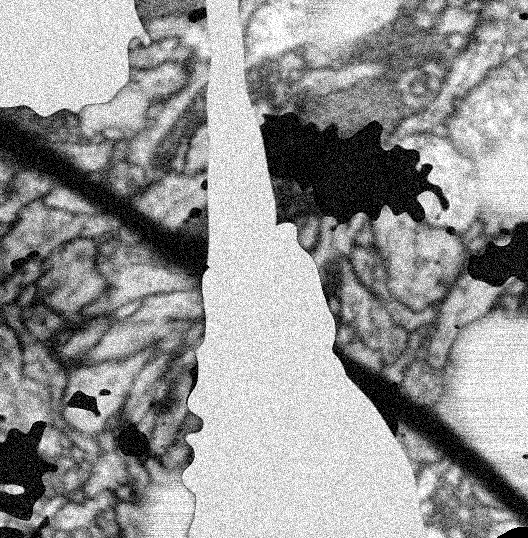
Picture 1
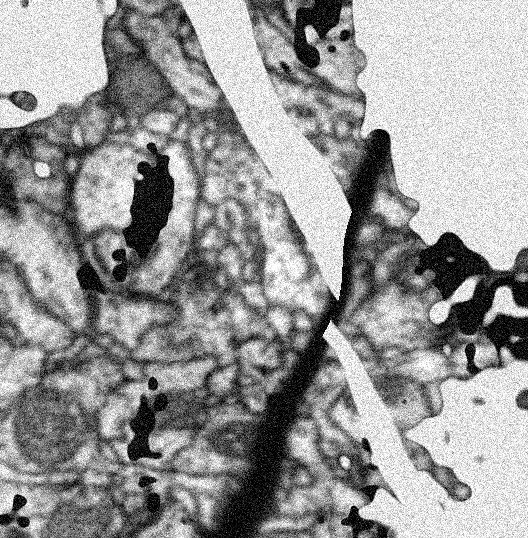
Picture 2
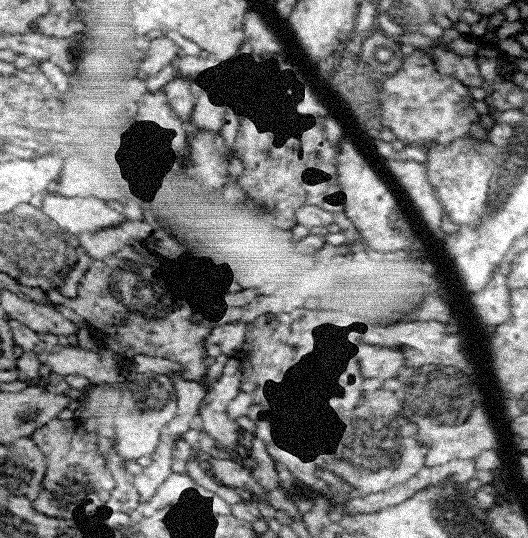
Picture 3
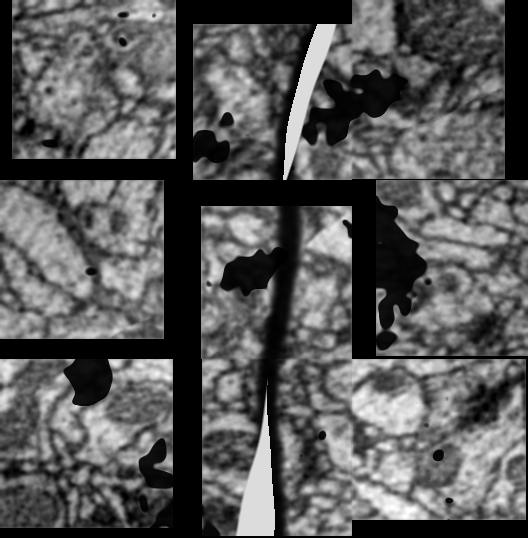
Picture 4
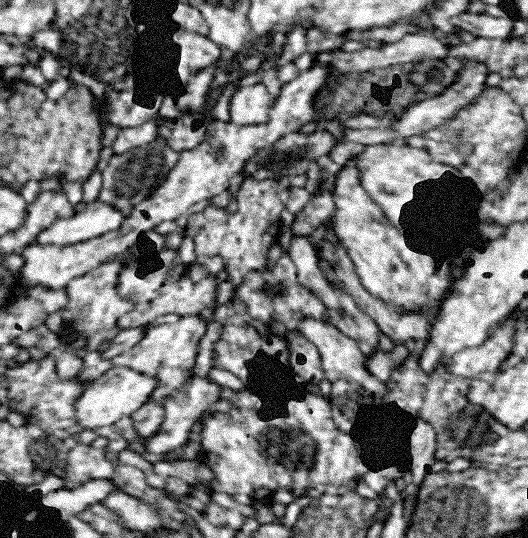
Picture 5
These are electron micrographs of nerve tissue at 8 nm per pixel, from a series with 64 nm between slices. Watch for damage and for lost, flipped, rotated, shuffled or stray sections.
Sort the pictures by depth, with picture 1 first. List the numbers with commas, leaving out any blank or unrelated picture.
1, 5, 4, 2, 3

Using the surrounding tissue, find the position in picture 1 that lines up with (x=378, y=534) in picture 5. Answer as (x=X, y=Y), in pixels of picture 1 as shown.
(x=429, y=462)

